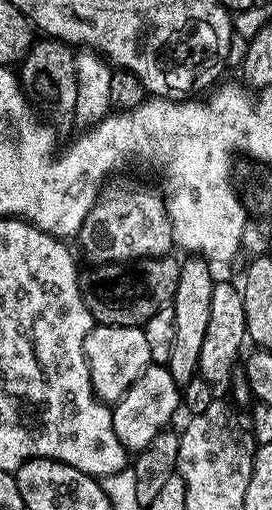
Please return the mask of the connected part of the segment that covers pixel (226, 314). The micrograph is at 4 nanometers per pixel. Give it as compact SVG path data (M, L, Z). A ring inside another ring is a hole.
M217 279L210 294L210 322L206 326L206 338L202 338L202 354L198 354L198 374L210 386L213 397L224 398L231 393L247 335L243 291L228 280Z

